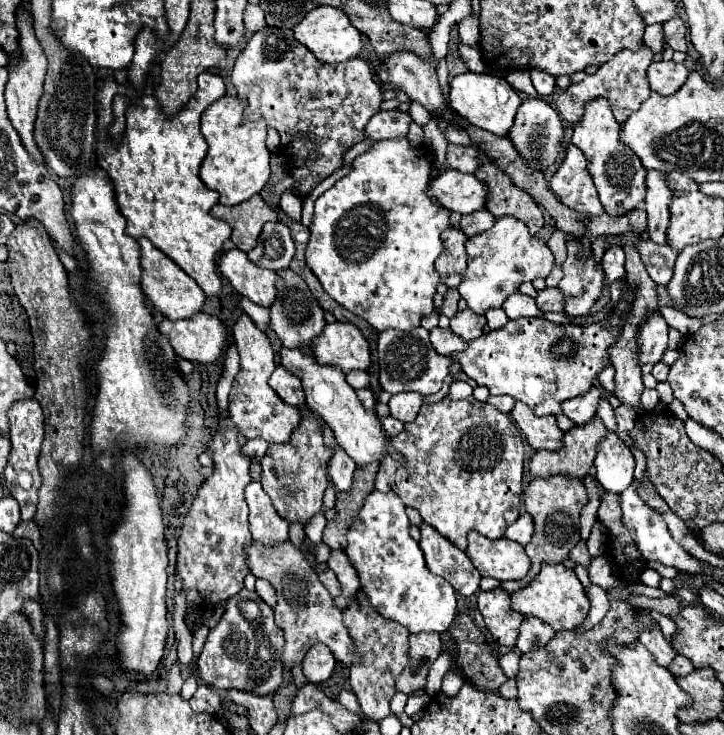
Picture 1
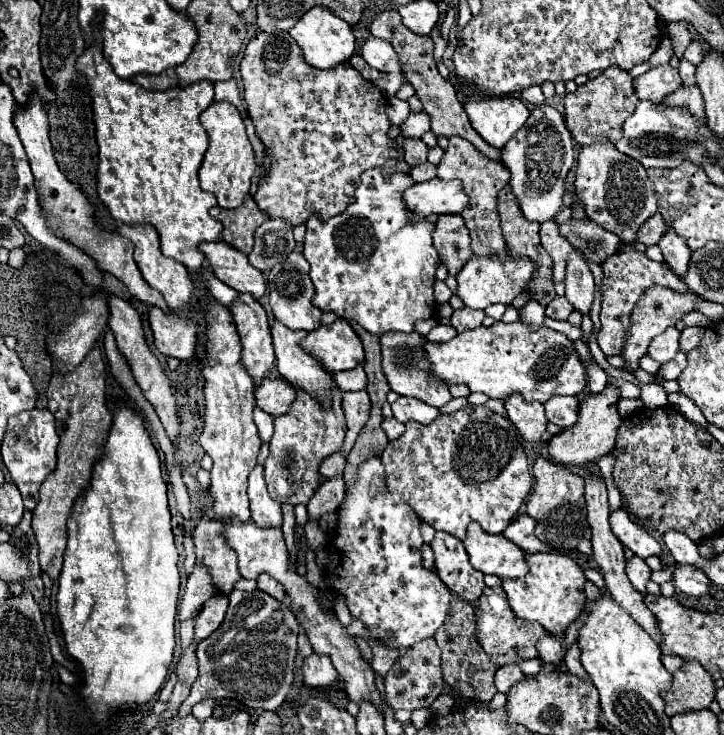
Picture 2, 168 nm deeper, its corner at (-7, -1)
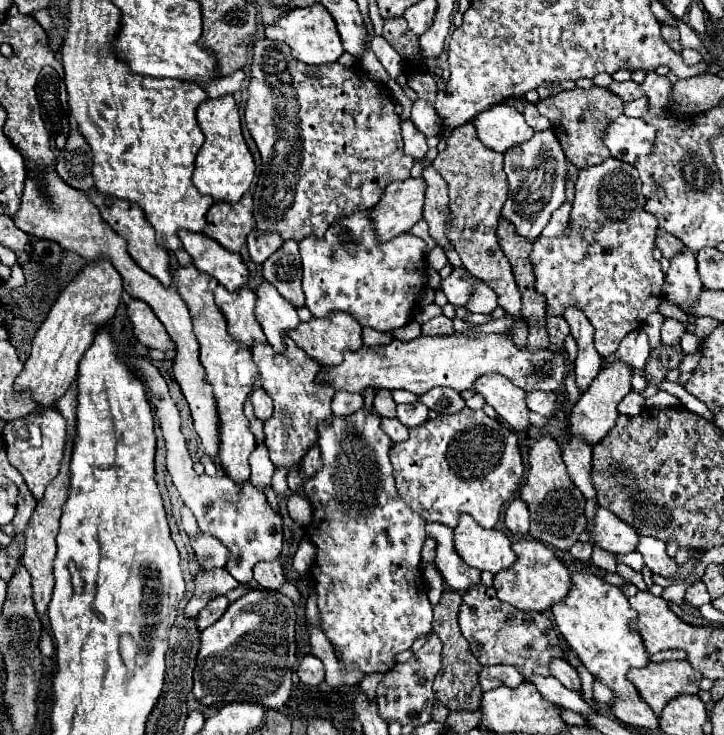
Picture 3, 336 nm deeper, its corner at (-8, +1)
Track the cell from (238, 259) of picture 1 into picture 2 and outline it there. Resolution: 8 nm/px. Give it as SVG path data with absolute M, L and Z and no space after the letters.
M224 241L202 243L200 249L210 261L214 275L228 287L236 289L238 293L250 293L254 299L260 299L266 293L268 283L264 273L248 263L248 255L228 247Z

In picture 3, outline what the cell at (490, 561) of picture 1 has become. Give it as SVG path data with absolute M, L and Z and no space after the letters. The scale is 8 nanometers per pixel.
M461 513L457 527L453 529L453 543L457 555L479 571L497 573L513 565L517 559L505 533L497 529L483 529L465 513Z

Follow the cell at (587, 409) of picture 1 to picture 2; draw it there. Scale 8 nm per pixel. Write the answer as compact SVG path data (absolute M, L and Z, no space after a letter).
M552 397L548 399L548 403L544 403L546 407L546 417L550 423L556 423L558 427L570 427L578 421L580 415L580 401L578 397Z

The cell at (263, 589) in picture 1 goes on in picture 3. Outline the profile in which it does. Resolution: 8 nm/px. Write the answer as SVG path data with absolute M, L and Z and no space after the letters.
M281 557L277 561L261 561L253 567L253 579L267 587L267 589L279 589L285 583L283 577L283 567L281 567Z

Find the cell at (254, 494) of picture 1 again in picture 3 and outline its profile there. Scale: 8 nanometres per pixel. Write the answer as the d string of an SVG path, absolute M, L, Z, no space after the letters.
M257 443L255 451L249 455L249 465L251 465L251 483L257 489L263 489L271 483L271 475L273 475L273 463L269 461L269 453L265 443Z

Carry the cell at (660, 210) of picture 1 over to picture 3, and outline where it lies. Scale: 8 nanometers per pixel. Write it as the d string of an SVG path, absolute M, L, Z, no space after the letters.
M691 251L679 253L679 257L671 259L671 267L667 271L661 297L677 305L679 309L685 309L685 305L691 305L701 295L701 279L697 273L697 261Z

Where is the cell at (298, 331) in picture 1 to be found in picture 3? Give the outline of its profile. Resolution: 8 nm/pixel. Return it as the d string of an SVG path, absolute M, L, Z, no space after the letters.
M285 241L269 261L263 263L263 277L291 301L293 307L303 307L305 297L301 289L301 257L297 241Z

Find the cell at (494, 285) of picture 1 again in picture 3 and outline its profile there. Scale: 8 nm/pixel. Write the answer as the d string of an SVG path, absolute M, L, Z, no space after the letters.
M461 267L461 269L453 269L453 273L441 281L441 291L445 293L451 305L459 307L467 303L475 283L479 283L479 279L471 277L471 273L467 273L467 269Z

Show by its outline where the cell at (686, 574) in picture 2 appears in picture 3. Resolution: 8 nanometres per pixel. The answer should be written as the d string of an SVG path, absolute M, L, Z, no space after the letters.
M639 537L639 543L637 543L637 551L643 555L643 561L645 565L657 573L657 575L663 575L663 577L673 577L675 571L677 571L677 563L665 553L665 543L655 539L655 537Z

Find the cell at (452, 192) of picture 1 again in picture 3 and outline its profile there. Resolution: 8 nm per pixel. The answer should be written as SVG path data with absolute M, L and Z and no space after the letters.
M405 179L383 189L379 203L369 209L369 217L377 231L377 241L389 241L411 229L423 217L425 181Z

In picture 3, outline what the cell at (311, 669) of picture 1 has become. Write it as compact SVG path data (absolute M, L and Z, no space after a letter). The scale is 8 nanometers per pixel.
M305 655L301 665L299 665L299 669L297 669L297 675L299 675L301 683L305 683L305 685L319 685L319 683L323 683L325 669L323 669L321 659L317 659L315 655Z

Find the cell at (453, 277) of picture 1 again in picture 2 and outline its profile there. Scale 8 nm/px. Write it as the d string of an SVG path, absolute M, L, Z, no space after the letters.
M440 215L434 231L434 245L440 261L450 275L458 275L460 267L472 257L470 235L462 215Z

